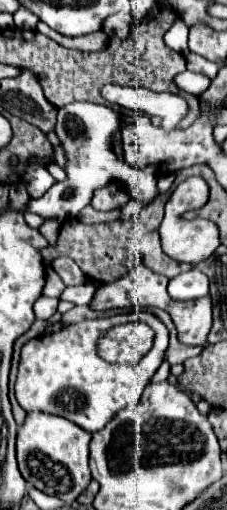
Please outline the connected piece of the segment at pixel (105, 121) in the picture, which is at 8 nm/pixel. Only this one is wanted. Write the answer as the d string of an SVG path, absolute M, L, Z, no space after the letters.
M79 101L61 107L57 113L55 135L59 137L67 157L67 165L65 165L67 181L59 181L43 197L31 199L27 211L37 213L41 217L53 217L53 215L63 219L75 217L85 205L91 203L93 193L109 183L123 183L131 199L139 201L141 205L149 205L159 195L157 191L159 167L149 165L141 170L121 161L121 157L113 149L113 141L121 133L121 127L123 127L121 113L107 105Z

